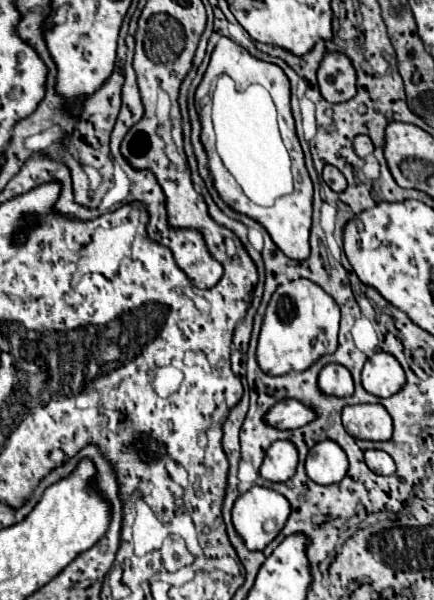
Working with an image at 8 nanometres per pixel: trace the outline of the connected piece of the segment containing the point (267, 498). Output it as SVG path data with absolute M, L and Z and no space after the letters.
M253 485L247 493L239 495L239 499L235 501L235 505L233 505L233 525L235 525L237 533L241 535L241 539L245 541L245 545L251 551L261 551L281 533L281 529L285 527L285 523L289 519L289 513L291 513L291 505L281 493L277 493L269 487Z

